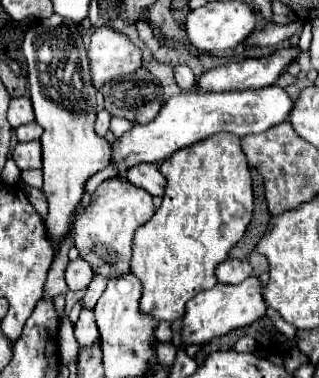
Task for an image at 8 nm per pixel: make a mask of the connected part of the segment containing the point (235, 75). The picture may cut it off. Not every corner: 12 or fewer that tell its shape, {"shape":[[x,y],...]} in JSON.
{"shape":[[299,48],[245,58],[201,74],[201,92],[273,86]]}

